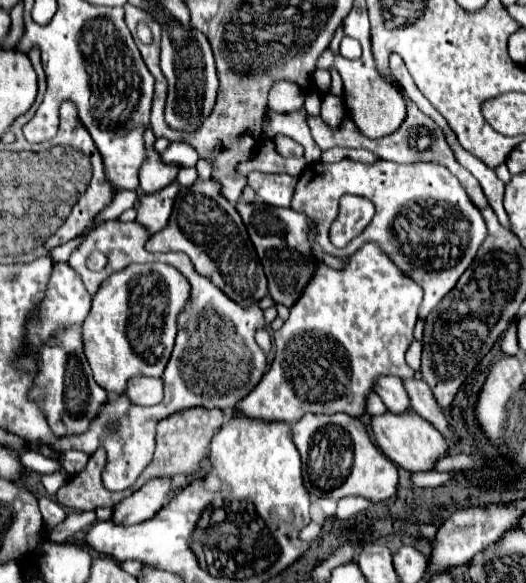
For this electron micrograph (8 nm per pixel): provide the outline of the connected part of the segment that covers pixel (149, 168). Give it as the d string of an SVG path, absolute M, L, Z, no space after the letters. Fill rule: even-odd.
M147 128L145 132L145 150L147 150L147 158L139 168L139 188L145 194L153 194L169 186L177 178L177 172L181 170L181 166L163 162L163 158L155 150L155 136L151 128Z

